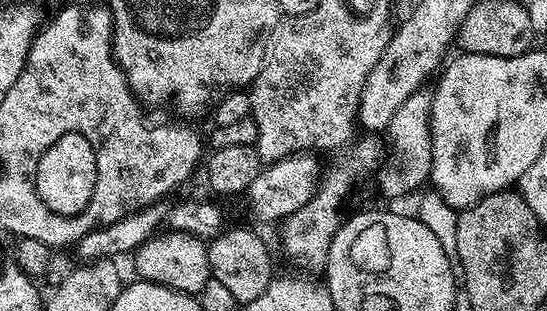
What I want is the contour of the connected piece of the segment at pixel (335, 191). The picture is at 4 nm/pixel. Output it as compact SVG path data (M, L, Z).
M362 135L362 138L351 147L350 158L343 165L334 165L323 172L314 197L308 203L304 203L300 211L288 215L286 220L281 222L282 249L292 264L302 268L299 270L309 271L314 275L321 274L325 270L328 247L344 220L344 213L341 213L341 209L345 207L346 200L349 199L358 177L364 176L370 168L371 172L383 160L383 157L383 142L377 136Z

